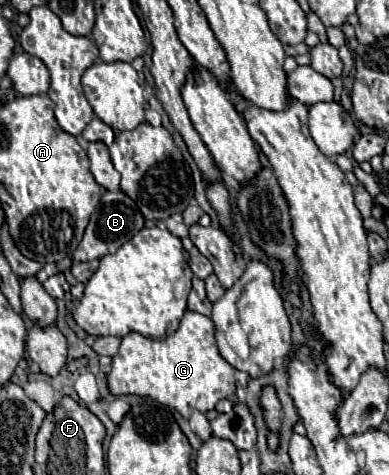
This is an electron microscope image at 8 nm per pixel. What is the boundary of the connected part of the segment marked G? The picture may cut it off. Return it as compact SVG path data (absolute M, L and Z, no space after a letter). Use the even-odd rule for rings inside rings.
M185 311L179 329L165 339L147 339L129 333L121 339L121 347L111 363L107 387L113 395L151 397L153 401L177 409L185 419L197 409L211 411L217 401L235 393L235 369L219 355L213 337L213 321L205 315Z

